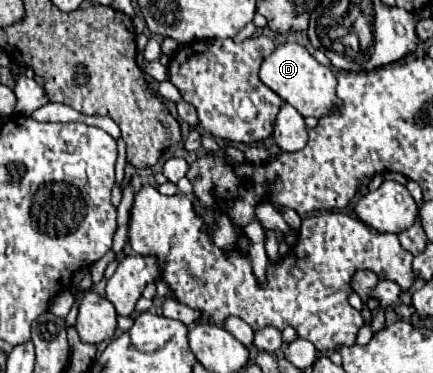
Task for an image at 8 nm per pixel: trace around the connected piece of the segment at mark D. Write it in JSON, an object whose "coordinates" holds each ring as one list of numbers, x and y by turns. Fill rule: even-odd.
{"coordinates":[[282,43,278,45,264,61,258,71,260,81,270,87,276,95,280,95,286,103,296,107,304,117,324,117,332,113,332,109,340,103,336,97,336,77,330,67,320,65,306,47,298,43]]}

